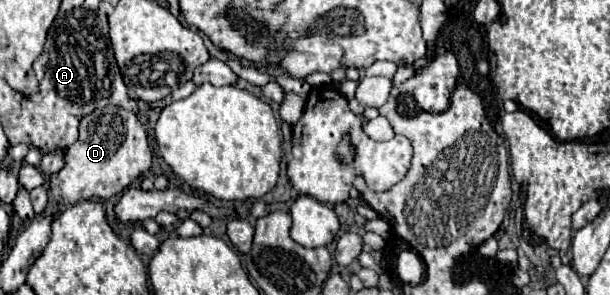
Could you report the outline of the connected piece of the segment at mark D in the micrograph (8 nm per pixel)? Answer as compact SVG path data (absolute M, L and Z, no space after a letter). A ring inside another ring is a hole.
M101 108L81 118L79 140L67 148L63 170L51 176L51 194L63 204L77 204L91 198L105 200L125 190L149 168L151 150L139 118L123 108Z

